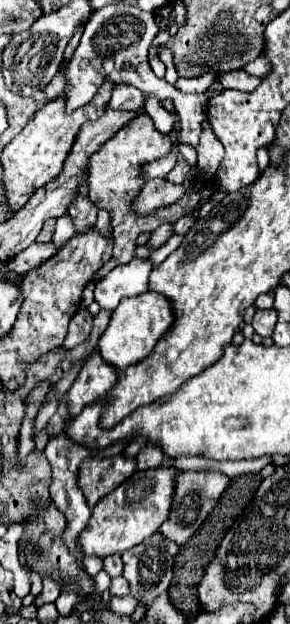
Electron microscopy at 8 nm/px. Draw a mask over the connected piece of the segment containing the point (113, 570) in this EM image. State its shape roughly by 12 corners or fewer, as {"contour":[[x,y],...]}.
{"contour":[[118,555],[104,559],[104,571],[110,579],[122,575],[122,559]]}

